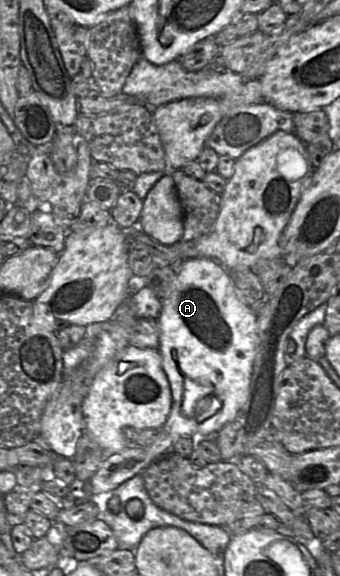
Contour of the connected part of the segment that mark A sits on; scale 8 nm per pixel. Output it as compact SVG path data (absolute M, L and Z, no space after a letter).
M205 257L182 261L170 292L162 299L162 308L157 320L159 352L172 395L169 416L157 438L149 446L127 447L104 459L99 469L89 479L91 496L111 491L137 474L141 474L153 462L174 452L173 446L181 436L218 434L234 419L248 399L257 354L257 318L251 307L243 302L243 295L234 286L226 267L218 261Z

